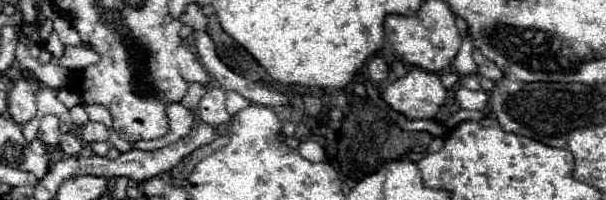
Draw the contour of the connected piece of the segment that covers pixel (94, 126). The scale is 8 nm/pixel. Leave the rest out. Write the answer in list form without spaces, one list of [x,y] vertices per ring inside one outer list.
[[[88,121],[88,123],[82,127],[80,137],[82,137],[86,143],[94,143],[94,141],[108,141],[108,129],[106,129],[102,123]]]

